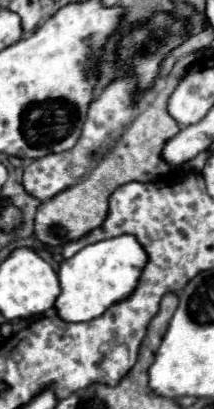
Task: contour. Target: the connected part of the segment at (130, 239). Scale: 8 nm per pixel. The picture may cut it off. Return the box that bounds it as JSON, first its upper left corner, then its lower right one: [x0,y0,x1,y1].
[53,234,147,322]

